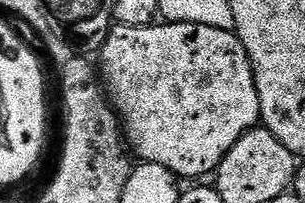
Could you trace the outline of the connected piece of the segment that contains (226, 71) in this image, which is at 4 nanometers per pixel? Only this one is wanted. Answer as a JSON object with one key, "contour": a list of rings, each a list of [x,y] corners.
{"contour":[[[165,22],[164,24],[154,24],[152,26],[140,26],[131,28],[130,26],[114,25],[110,29],[109,37],[106,38],[104,46],[99,51],[99,77],[107,91],[107,97],[114,110],[117,111],[118,119],[123,127],[124,137],[127,139],[127,146],[134,155],[138,154],[141,162],[151,164],[163,164],[178,179],[193,178],[189,180],[201,180],[204,174],[212,175],[216,171],[217,165],[235,148],[235,144],[247,133],[254,129],[261,122],[261,105],[259,104],[259,92],[255,84],[253,66],[249,63],[247,52],[243,44],[237,39],[234,31],[220,31],[219,28],[208,27],[207,24]]]}

